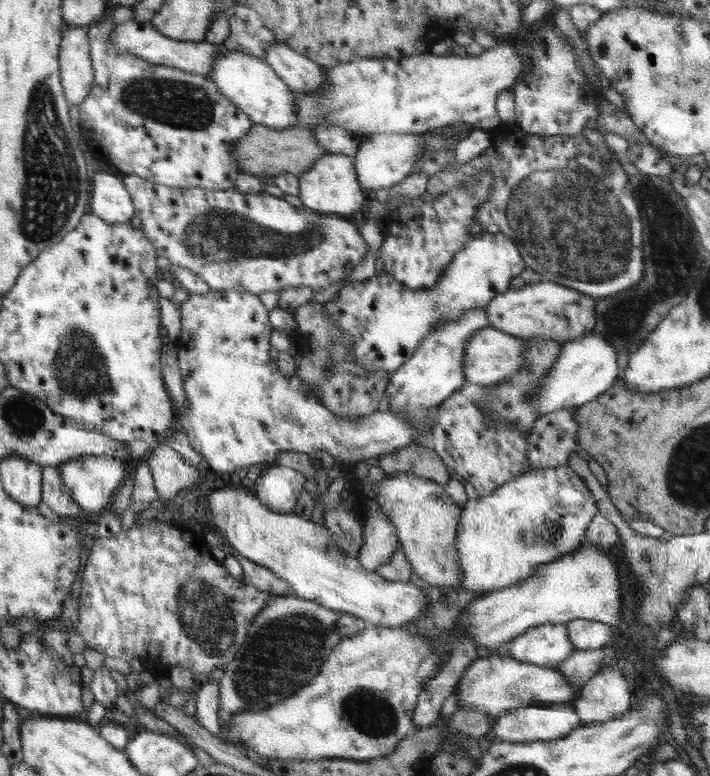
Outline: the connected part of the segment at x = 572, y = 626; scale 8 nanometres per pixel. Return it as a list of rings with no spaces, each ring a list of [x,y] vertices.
[[[576,618],[564,623],[568,627],[568,639],[575,650],[599,649],[614,637],[614,630],[603,622]]]

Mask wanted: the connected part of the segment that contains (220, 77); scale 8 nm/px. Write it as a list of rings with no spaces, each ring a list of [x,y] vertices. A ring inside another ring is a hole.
[[[230,50],[214,60],[212,70],[207,76],[218,85],[220,93],[244,111],[254,124],[274,130],[286,130],[298,124],[296,93],[288,88],[266,61],[250,54]]]

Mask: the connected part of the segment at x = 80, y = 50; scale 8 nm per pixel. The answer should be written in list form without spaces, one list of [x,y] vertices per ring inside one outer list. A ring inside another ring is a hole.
[[[71,26],[62,32],[61,81],[70,105],[80,105],[94,82],[87,27]]]

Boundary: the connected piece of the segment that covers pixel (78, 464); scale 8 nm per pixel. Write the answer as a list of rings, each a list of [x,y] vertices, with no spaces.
[[[82,456],[58,465],[62,481],[73,494],[74,501],[84,507],[88,512],[107,510],[114,502],[116,490],[123,484],[126,476],[125,461],[107,456]]]

